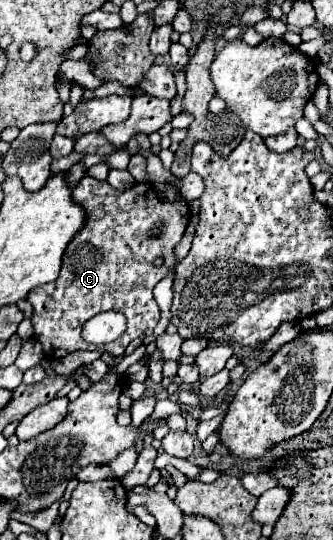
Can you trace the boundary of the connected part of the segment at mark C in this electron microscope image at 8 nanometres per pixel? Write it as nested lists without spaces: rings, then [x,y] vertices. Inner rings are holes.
[[[84,177],[80,179],[80,183],[74,187],[72,197],[76,203],[80,203],[86,209],[88,221],[86,227],[70,241],[70,245],[66,247],[66,253],[62,257],[62,271],[60,277],[48,287],[48,285],[40,285],[34,287],[28,293],[28,301],[34,307],[34,315],[32,315],[32,325],[34,325],[34,337],[36,341],[42,345],[44,355],[48,359],[62,359],[68,353],[74,351],[108,351],[112,355],[122,355],[126,345],[136,339],[136,337],[144,337],[148,329],[154,329],[158,319],[160,319],[160,307],[156,305],[154,297],[152,297],[152,289],[154,285],[164,279],[176,265],[176,255],[174,249],[180,243],[186,225],[190,221],[190,209],[188,203],[184,201],[176,201],[176,203],[168,203],[168,201],[160,201],[160,197],[154,193],[154,187],[148,183],[136,183],[130,189],[118,191],[114,187],[108,185],[108,181],[98,181],[92,177]],[[156,221],[164,221],[164,229],[162,235],[156,239],[150,239],[146,233],[152,229],[152,225]],[[156,257],[164,257],[164,265],[160,269],[156,269],[152,265],[152,261]],[[102,311],[118,311],[126,317],[128,325],[126,325],[126,333],[122,333],[120,339],[116,339],[114,343],[106,343],[106,345],[94,345],[94,343],[86,343],[80,335],[82,325],[92,317],[98,315]]]

